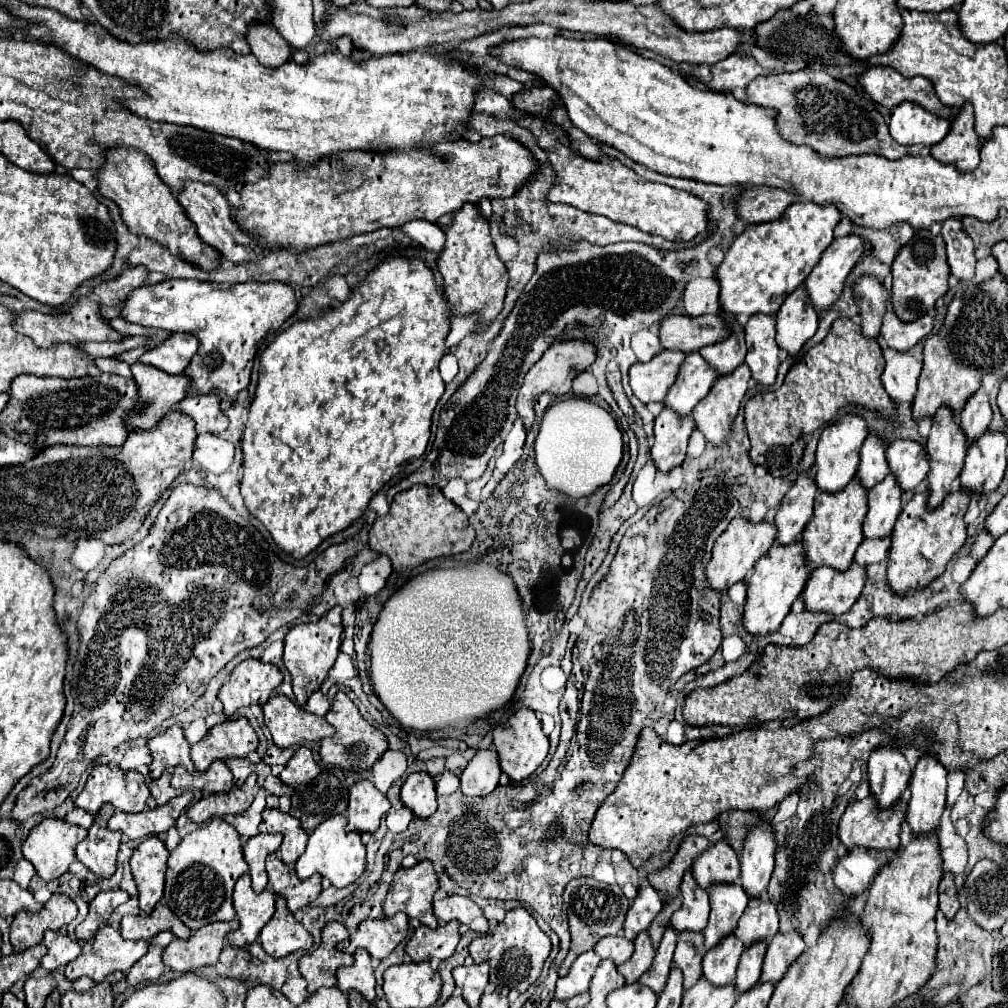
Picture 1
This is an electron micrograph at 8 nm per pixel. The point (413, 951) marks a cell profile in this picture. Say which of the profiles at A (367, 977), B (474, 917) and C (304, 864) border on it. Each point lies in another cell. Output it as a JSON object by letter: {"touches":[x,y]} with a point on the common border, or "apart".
{"A":"apart","B":{"touches":[450,921]},"C":"apart"}

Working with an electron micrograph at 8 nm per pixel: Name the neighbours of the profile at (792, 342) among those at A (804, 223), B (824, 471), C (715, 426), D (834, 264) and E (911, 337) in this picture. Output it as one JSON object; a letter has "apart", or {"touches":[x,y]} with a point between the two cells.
{"A":{"touches":[787,296]},"B":"apart","C":"apart","D":{"touches":[810,298]},"E":"apart"}

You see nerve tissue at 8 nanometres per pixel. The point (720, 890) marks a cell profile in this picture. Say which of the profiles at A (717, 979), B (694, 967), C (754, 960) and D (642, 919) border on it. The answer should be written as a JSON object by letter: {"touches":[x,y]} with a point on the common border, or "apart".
{"A":{"touches":[720,941]},"B":{"touches":[704,941]},"C":"apart","D":"apart"}

